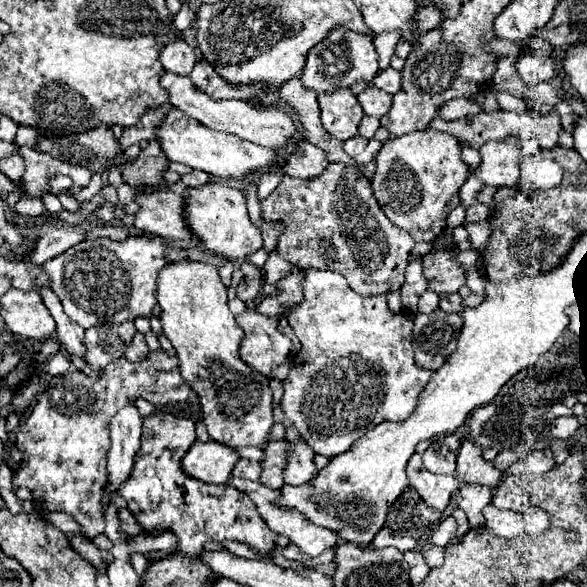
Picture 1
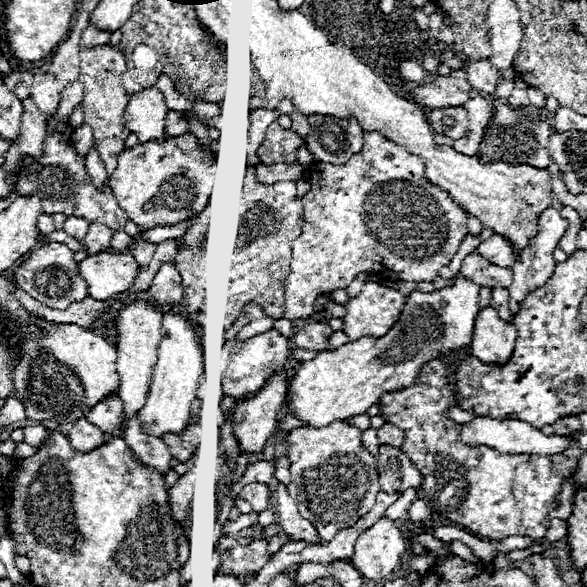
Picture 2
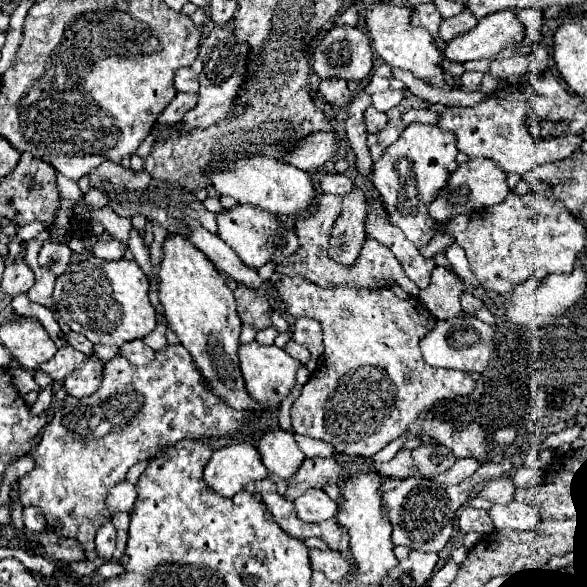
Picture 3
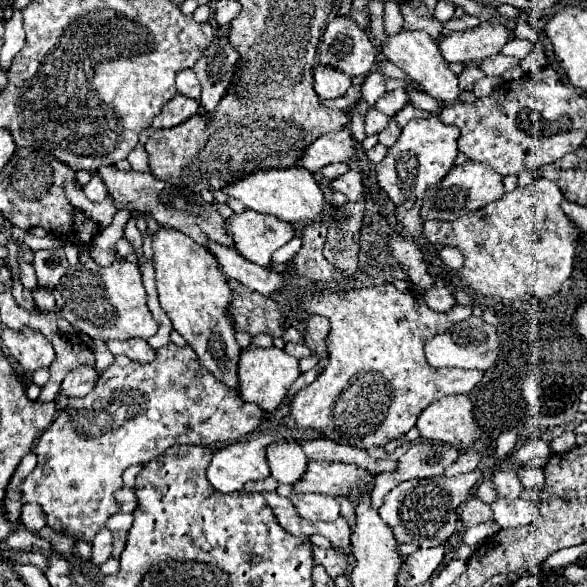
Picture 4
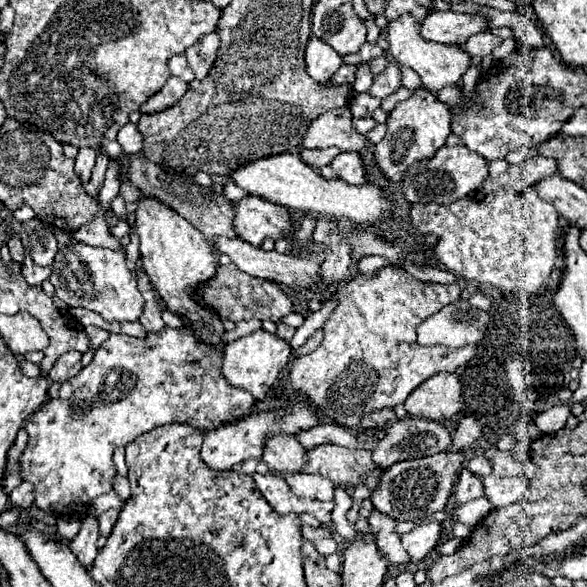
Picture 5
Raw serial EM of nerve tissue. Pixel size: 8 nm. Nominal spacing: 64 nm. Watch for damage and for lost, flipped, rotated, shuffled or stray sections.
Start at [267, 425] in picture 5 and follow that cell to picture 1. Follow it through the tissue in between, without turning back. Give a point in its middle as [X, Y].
[212, 464]

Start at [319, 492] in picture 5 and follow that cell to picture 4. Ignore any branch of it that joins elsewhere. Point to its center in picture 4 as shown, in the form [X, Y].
[311, 507]

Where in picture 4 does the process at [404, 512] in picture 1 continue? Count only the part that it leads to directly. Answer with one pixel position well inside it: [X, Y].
[423, 511]

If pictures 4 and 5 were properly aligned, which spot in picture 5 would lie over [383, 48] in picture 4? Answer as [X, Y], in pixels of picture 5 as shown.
[374, 30]

